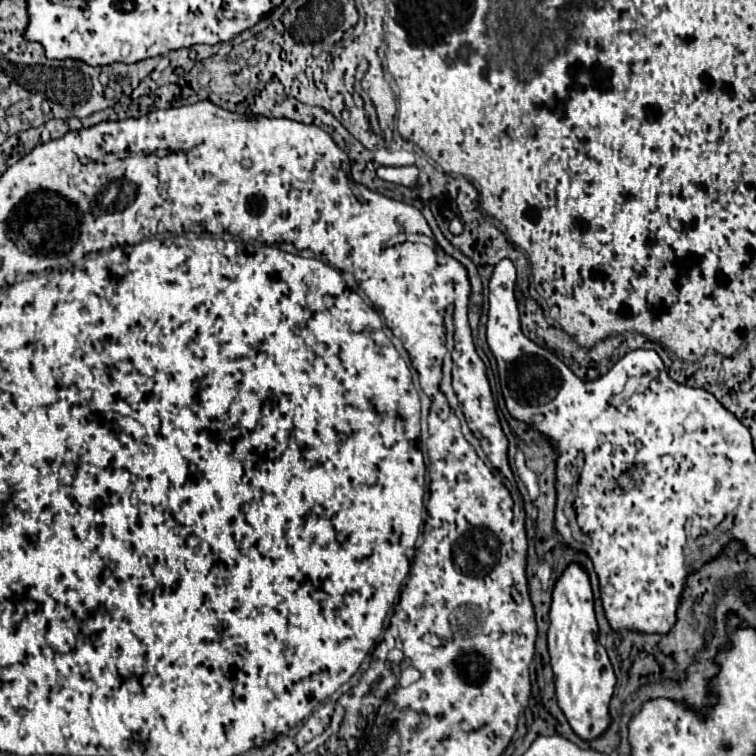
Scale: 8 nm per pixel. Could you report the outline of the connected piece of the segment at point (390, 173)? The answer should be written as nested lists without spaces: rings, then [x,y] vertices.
[[[380,166],[378,176],[382,180],[388,180],[400,186],[418,188],[418,168],[416,166]]]

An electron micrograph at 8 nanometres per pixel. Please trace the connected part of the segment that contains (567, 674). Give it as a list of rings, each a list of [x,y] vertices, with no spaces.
[[[570,564],[552,590],[548,636],[558,706],[582,740],[596,740],[610,728],[612,722],[608,706],[614,696],[616,676],[606,650],[598,642],[598,622],[594,616],[590,578],[578,564]]]

